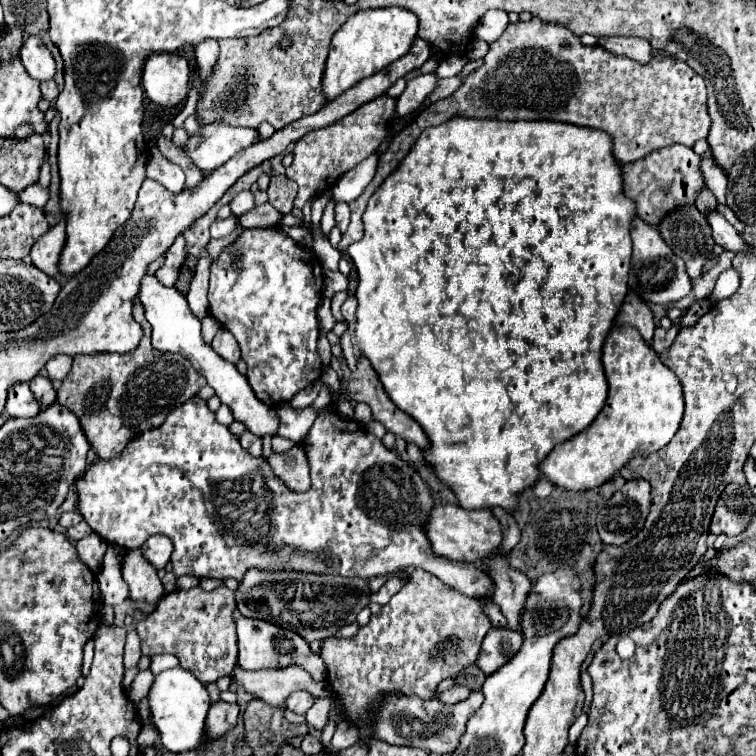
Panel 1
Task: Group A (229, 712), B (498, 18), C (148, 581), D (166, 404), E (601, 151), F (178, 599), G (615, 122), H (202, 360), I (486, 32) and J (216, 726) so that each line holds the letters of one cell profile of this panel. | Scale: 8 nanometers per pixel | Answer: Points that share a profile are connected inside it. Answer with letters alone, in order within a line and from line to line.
A J
B I
C
D
E
F
G
H

